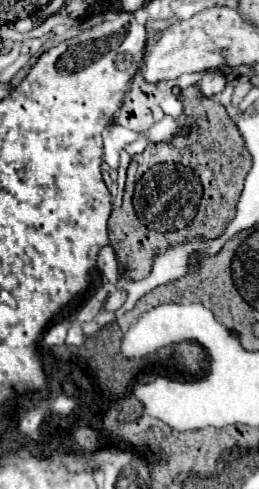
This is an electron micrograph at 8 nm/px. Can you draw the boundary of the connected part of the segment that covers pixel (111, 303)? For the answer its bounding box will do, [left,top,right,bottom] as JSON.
[104,290,126,312]

